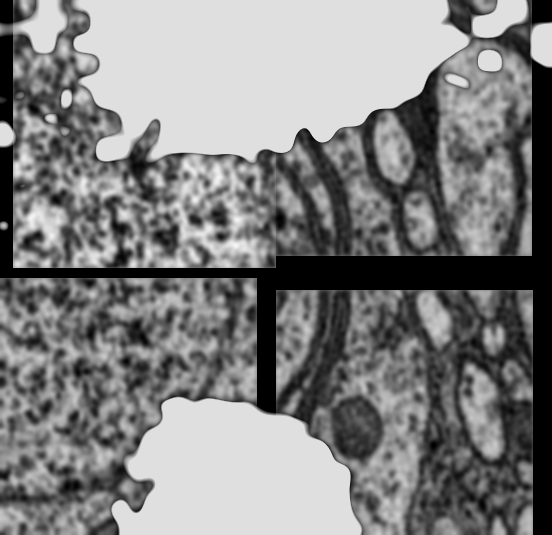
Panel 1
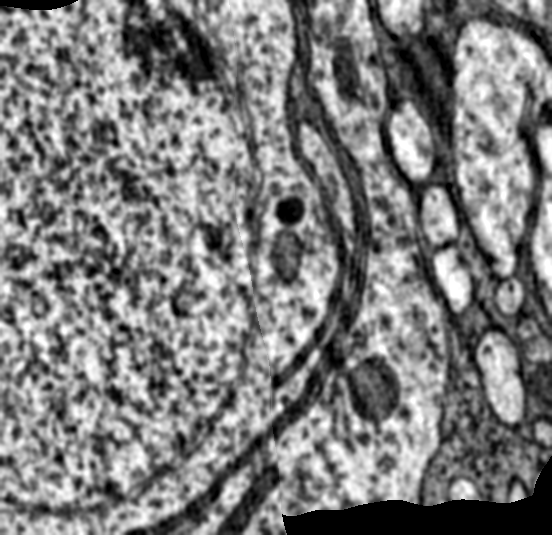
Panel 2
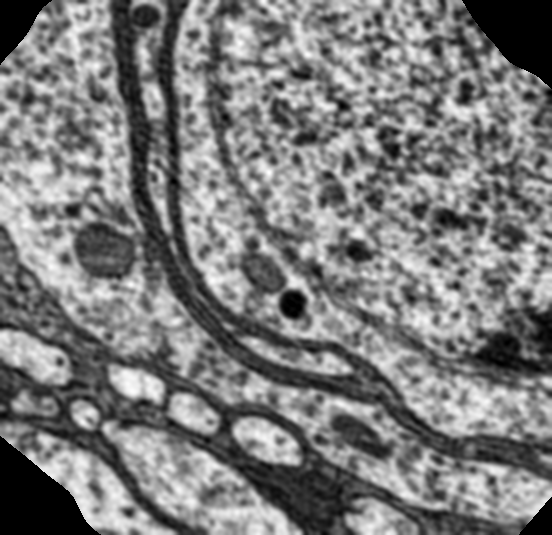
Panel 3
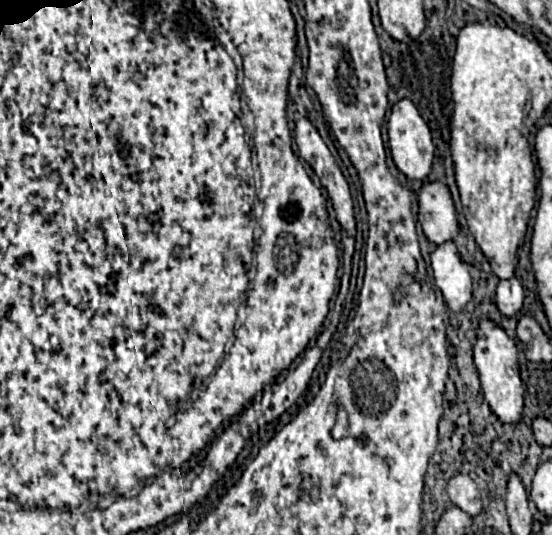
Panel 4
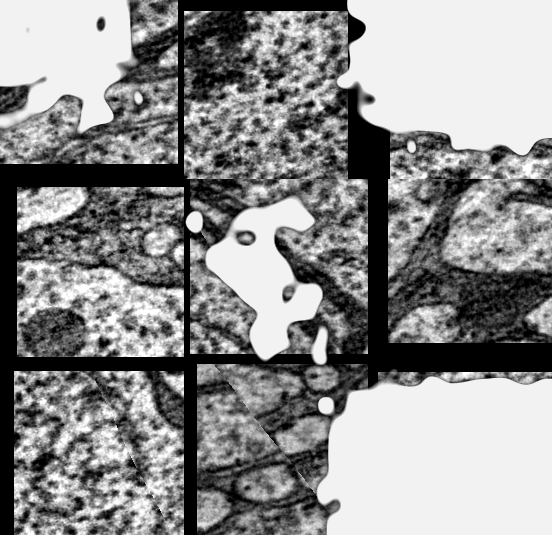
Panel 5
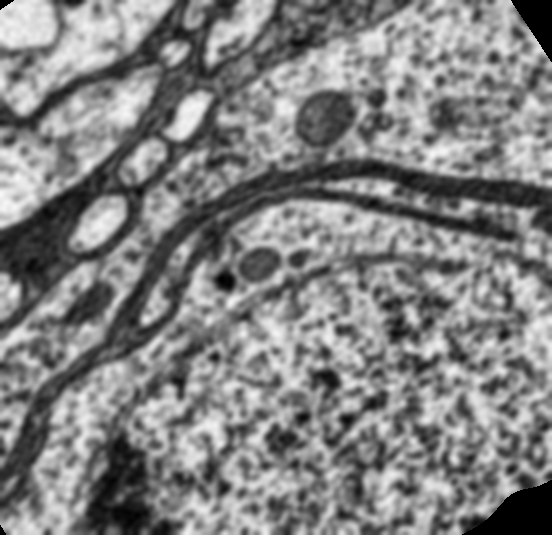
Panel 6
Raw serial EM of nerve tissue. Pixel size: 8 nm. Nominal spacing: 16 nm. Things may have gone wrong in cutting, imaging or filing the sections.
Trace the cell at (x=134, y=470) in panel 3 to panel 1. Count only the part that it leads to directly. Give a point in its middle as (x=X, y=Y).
(x=486, y=91)

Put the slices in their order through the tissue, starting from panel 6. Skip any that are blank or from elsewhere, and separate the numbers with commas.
6, 1, 4, 3, 2, 5

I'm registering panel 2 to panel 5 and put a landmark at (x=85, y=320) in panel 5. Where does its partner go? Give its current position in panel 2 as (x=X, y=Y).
(x=386, y=420)

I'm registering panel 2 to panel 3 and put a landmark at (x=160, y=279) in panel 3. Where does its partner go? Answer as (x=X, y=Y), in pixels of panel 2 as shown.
(x=358, y=327)

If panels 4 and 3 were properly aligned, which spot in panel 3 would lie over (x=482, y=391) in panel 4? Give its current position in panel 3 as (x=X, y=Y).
(x=31, y=332)

